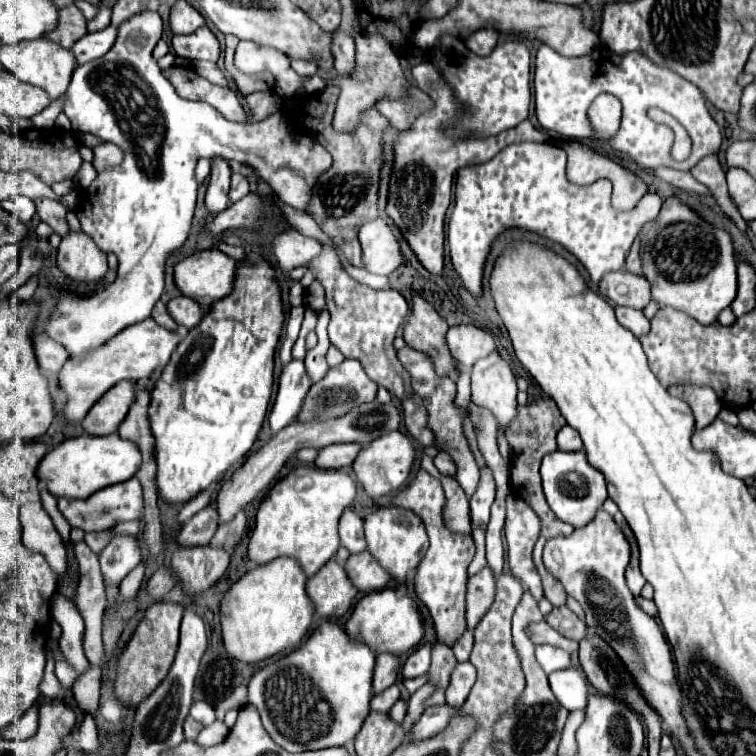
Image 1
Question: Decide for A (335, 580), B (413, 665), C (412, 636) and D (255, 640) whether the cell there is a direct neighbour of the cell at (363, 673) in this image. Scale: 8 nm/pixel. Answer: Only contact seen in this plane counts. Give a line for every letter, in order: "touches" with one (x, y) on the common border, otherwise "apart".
A: touches (328, 619)
B: apart
C: touches (357, 641)
D: touches (302, 641)

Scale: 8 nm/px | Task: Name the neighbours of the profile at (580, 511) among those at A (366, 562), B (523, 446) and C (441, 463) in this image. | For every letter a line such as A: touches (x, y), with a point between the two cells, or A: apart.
A: apart
B: touches (545, 497)
C: apart

